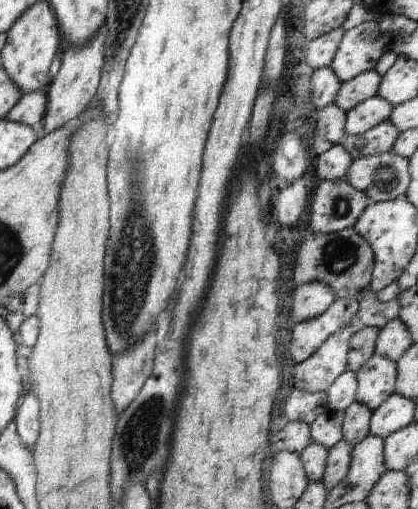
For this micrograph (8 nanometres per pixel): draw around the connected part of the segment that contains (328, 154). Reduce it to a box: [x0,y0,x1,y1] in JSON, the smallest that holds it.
[316,144,352,181]

